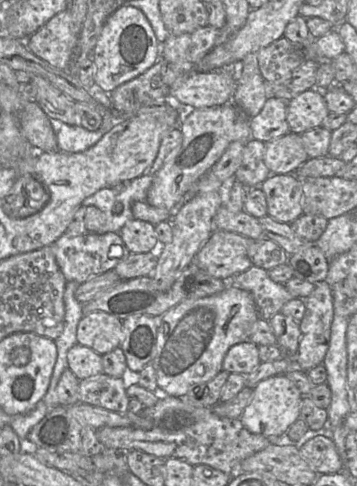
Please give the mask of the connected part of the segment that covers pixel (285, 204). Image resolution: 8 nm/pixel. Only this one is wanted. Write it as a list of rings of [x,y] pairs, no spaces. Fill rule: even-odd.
[[[271,174],[260,185],[267,201],[267,215],[291,224],[303,214],[302,189],[295,174]]]

